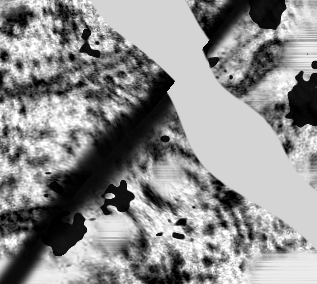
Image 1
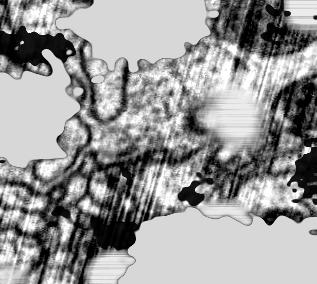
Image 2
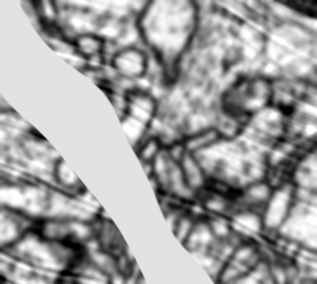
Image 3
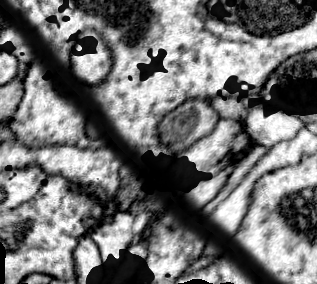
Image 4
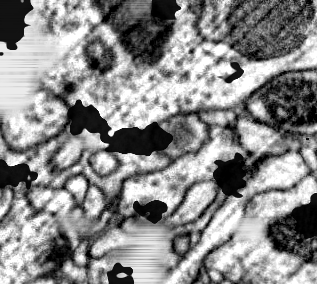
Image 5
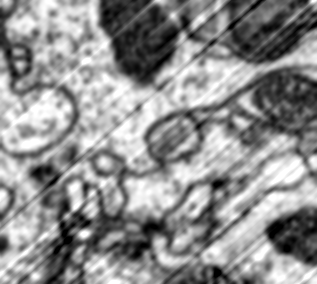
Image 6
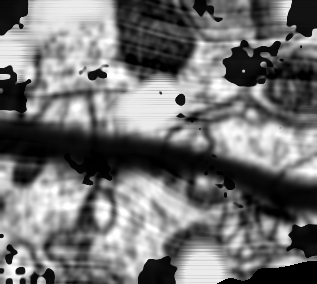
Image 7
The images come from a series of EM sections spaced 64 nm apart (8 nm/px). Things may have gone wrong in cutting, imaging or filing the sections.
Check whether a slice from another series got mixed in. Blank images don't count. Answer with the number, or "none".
1

